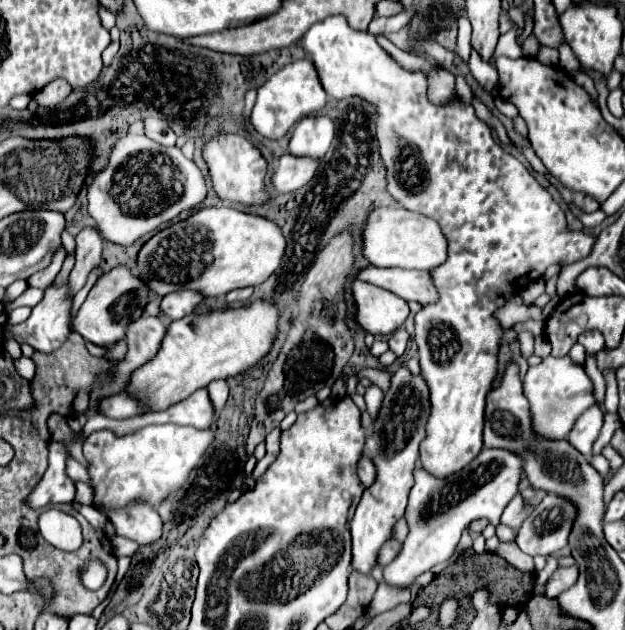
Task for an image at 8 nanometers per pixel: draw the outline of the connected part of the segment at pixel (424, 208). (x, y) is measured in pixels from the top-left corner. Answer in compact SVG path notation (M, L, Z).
M331 16L313 24L299 40L299 46L313 62L319 80L331 98L343 100L361 96L377 106L377 140L381 146L381 160L387 166L389 194L405 210L437 220L449 240L447 262L431 270L439 300L415 314L415 342L419 346L421 376L427 380L431 392L431 416L427 418L427 436L419 450L419 462L423 470L433 476L451 476L483 450L481 430L485 396L497 374L497 348L501 340L501 326L493 318L493 312L503 306L507 298L541 278L549 266L567 266L587 258L595 244L595 236L581 230L569 230L561 206L517 158L509 156L493 140L489 126L477 118L473 106L465 106L459 100L451 102L447 108L431 104L427 100L425 74L401 68L377 44L371 32L351 28L345 16Z

